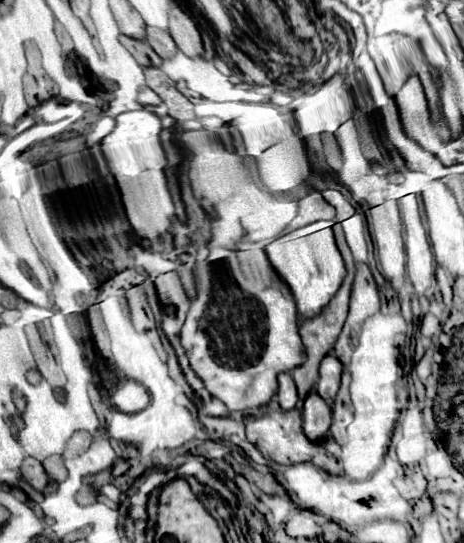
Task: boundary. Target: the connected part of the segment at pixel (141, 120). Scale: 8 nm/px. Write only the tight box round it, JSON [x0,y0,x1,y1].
[101,106,175,238]

